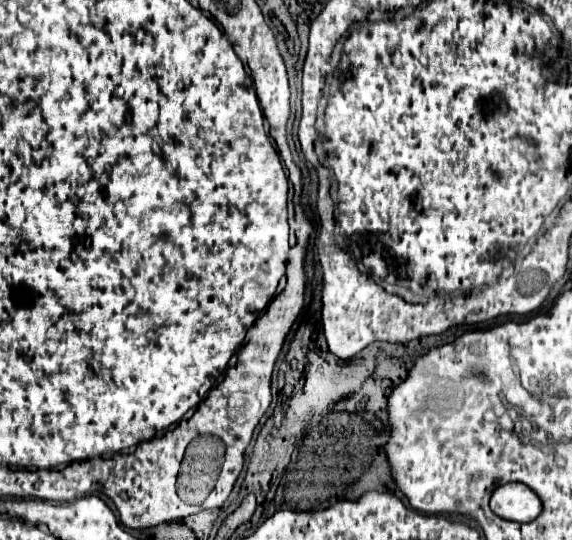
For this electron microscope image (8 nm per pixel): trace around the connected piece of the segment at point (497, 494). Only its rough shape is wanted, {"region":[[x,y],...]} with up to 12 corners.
{"region":[[525,484],[499,486],[491,510],[531,522],[541,500]]}

